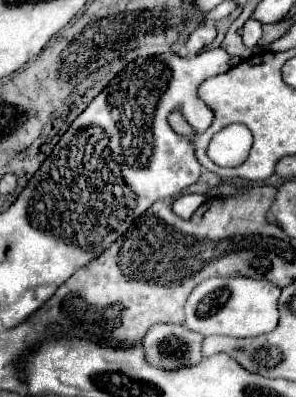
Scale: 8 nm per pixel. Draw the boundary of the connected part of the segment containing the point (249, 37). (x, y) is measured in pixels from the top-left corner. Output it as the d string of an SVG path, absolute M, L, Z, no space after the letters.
M246 21L244 27L242 27L242 39L244 39L244 45L248 47L254 47L258 45L258 41L262 37L262 24L258 21Z

